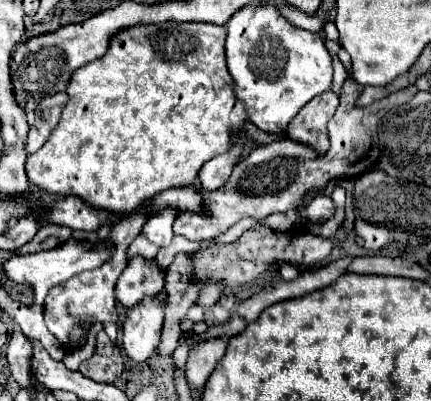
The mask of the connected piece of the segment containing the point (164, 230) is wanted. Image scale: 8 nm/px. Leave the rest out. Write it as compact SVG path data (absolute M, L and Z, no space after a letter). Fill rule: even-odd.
M162 209L156 215L150 215L150 219L144 223L140 235L144 235L146 239L150 239L154 245L158 247L166 247L172 241L172 225L176 221L176 217L180 215L178 209Z

